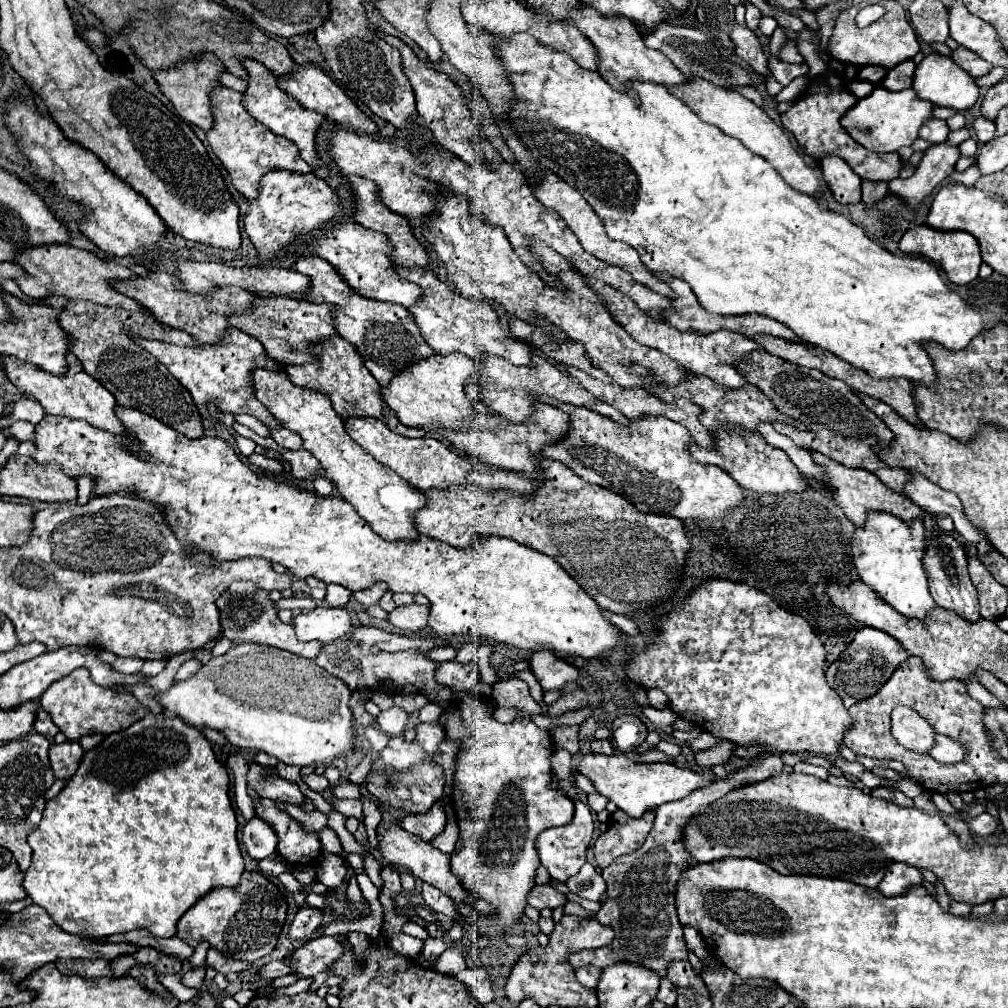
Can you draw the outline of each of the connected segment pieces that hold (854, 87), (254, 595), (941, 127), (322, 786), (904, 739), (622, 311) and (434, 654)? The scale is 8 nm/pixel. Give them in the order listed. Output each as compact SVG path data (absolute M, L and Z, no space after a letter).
M854 80L854 82L850 82L848 90L850 90L856 98L864 98L864 96L868 96L868 94L874 90L874 84L870 84L870 82L866 82L866 80Z
M234 582L218 598L218 608L222 616L222 636L228 640L266 644L266 646L274 646L274 648L280 648L280 650L286 650L286 652L292 652L296 656L304 656L310 660L314 660L322 650L322 644L318 642L300 642L296 638L294 628L278 620L274 602L268 598L268 594L262 588L254 586L252 582Z
M932 118L930 122L926 122L922 128L920 128L920 138L922 140L928 140L930 144L940 144L948 138L950 134L950 128L946 126L944 120L938 120L938 118Z
M318 774L304 776L304 784L310 786L314 792L324 792L328 788L328 780L324 776L318 776Z
M898 706L892 712L892 736L908 750L929 753L935 743L935 731L915 710Z
M586 278L586 282L590 284L590 288L594 288L606 302L606 306L610 308L610 312L614 314L616 322L622 324L626 328L626 332L630 336L634 336L634 340L638 340L640 344L646 344L650 348L656 348L660 352L664 352L666 356L674 358L682 368L694 372L694 374L702 374L712 378L714 382L728 386L732 390L738 390L746 384L746 376L742 376L742 372L736 368L736 364L746 358L746 354L754 352L754 350L762 350L760 344L756 344L752 338L748 336L740 336L738 332L726 332L726 330L718 330L712 334L696 334L696 332L678 332L674 326L668 326L666 322L658 322L652 316L648 316L646 312L642 312L634 300L630 300L628 296L622 296L622 292L610 288L608 284L602 284L602 280L590 280Z
M440 646L440 648L430 648L430 650L422 650L426 658L434 660L434 662L444 662L444 660L454 660L456 650L450 646Z

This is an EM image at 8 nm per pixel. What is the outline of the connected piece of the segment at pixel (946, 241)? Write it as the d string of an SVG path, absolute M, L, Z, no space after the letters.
M914 226L910 228L902 240L900 240L900 250L906 254L918 254L926 256L928 260L936 262L950 278L954 284L970 284L976 276L983 263L980 246L974 240L974 236L966 232L942 232L942 230L932 230L930 226Z

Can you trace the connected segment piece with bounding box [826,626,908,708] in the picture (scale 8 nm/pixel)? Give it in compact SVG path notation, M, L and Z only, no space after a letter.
M864 626L862 630L858 630L852 644L848 644L848 648L838 656L838 660L834 660L828 666L826 680L836 690L836 694L844 700L844 706L850 708L858 700L872 696L874 690L878 690L892 676L898 664L904 662L906 658L908 658L906 650L892 636L886 636L886 632L882 630Z

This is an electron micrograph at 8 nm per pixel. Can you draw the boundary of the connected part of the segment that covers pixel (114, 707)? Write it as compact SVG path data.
M86 668L74 670L70 676L54 682L40 698L40 706L52 716L54 724L68 736L68 740L78 740L86 734L114 734L130 728L130 724L142 720L142 716L152 714L132 692L118 692L112 688L102 688L90 680Z

